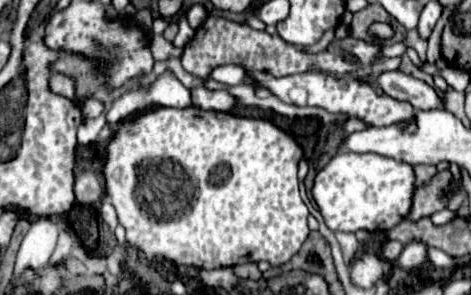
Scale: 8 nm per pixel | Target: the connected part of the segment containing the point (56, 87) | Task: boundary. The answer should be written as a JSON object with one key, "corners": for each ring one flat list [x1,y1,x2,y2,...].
{"corners":[[51,74,51,78,49,78,49,88,51,88,51,92,61,94,61,96,65,96,65,98,73,98,73,94,75,94,73,80,71,80,69,76,65,76,65,74]]}

